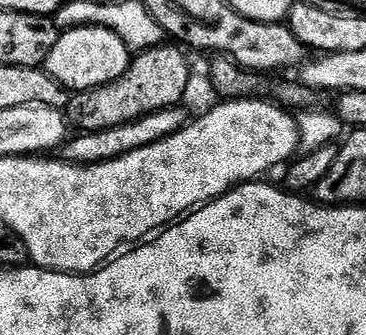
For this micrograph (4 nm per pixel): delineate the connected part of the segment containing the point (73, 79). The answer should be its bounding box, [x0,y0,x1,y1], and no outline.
[42,25,130,93]

